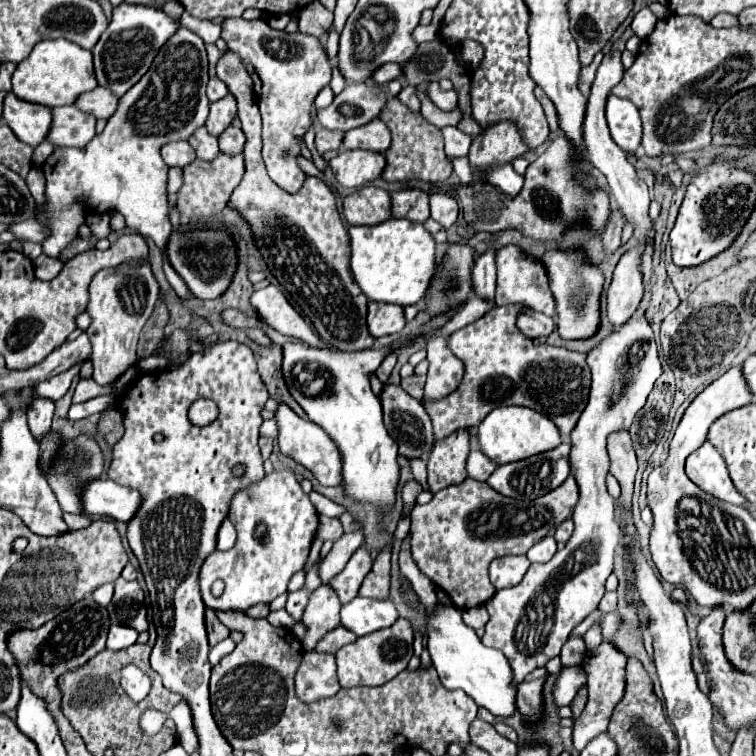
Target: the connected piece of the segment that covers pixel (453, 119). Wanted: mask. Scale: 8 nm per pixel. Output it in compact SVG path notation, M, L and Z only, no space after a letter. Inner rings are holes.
M418 87L417 94L421 101L420 112L428 122L434 124L438 128L445 126L457 127L462 118L462 112L458 107L450 112L444 112L435 106L426 93Z

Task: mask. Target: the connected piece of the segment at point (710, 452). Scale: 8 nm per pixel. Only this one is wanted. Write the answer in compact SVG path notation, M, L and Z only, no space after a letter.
M712 444L700 446L686 458L686 474L698 488L716 496L718 500L740 506L746 504L746 498L734 488L728 476L726 462L720 460L720 454Z

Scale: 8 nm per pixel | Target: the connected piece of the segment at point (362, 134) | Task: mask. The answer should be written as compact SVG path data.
M374 120L368 126L354 128L344 134L344 148L371 150L374 152L386 152L388 146L392 144L390 130L380 122Z

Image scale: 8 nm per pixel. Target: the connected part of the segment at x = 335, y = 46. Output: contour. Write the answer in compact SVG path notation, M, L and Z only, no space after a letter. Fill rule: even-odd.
M331 29L330 31L325 50L328 54L330 62L337 62L337 53L339 50L339 34L334 29Z

